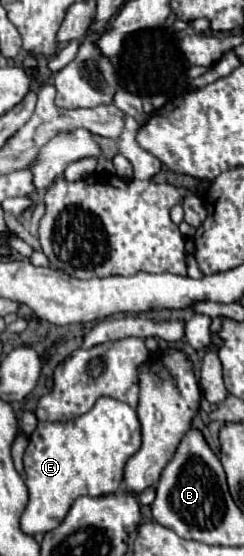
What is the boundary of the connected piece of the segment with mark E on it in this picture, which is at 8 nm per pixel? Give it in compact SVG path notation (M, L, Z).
M111 397L97 399L97 403L93 405L91 411L87 411L85 415L81 415L73 421L39 423L37 429L33 431L29 445L25 449L25 455L23 455L23 465L25 465L25 473L27 473L25 483L29 489L29 503L27 503L25 513L21 517L21 529L29 535L53 531L65 519L69 507L73 505L73 501L77 497L81 497L81 495L99 497L99 495L119 491L121 483L123 483L125 463L131 455L135 455L139 451L139 447L141 447L141 425L139 425L135 409L129 407L127 403L121 403L121 401L111 399Z

